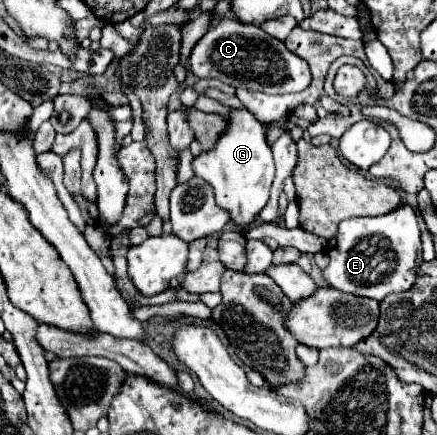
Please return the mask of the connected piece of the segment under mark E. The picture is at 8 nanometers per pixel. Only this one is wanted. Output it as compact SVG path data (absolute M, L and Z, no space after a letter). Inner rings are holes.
M409 204L375 218L349 218L339 224L335 242L327 244L329 264L321 272L331 288L381 302L387 294L405 292L415 284L421 266L421 230Z

